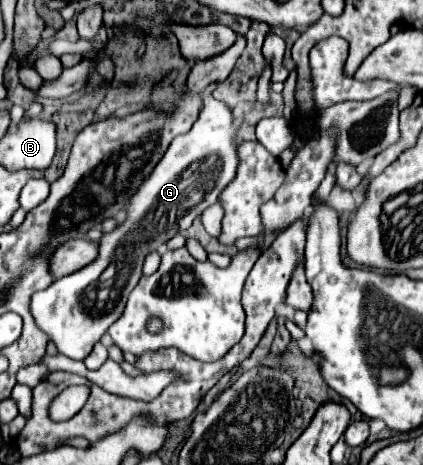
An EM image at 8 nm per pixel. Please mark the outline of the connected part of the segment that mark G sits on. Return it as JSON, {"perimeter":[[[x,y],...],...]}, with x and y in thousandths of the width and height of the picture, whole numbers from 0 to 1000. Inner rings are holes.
{"perimeter":[[[487,189],[482,228],[454,280],[407,301],[388,340],[312,422],[298,473],[232,516],[227,559],[194,581],[128,602],[118,619],[76,637],[85,697],[118,723],[142,761],[170,774],[199,774],[246,714],[288,680],[303,632],[336,598],[340,555],[411,512],[426,499],[426,477],[430,495],[449,490],[463,465],[515,434],[520,413],[548,391],[548,378],[558,378],[563,335],[553,292],[563,267],[567,258],[548,249],[548,237],[530,219],[506,215],[501,194]],[[255,572],[270,572],[270,598],[232,606]],[[217,611],[227,611],[227,628],[217,637],[194,637]]]}

